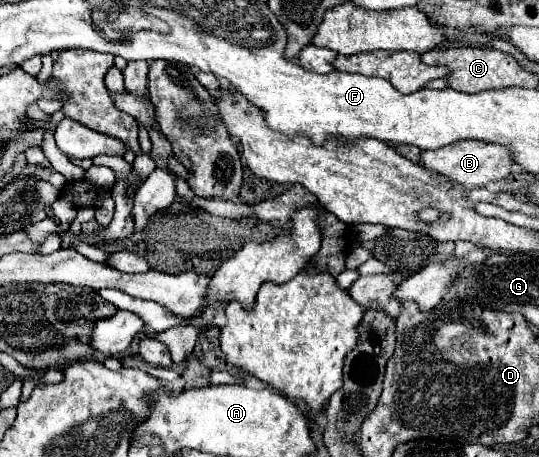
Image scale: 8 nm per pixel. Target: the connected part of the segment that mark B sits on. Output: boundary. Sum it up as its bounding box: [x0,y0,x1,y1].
[421,140,513,188]

